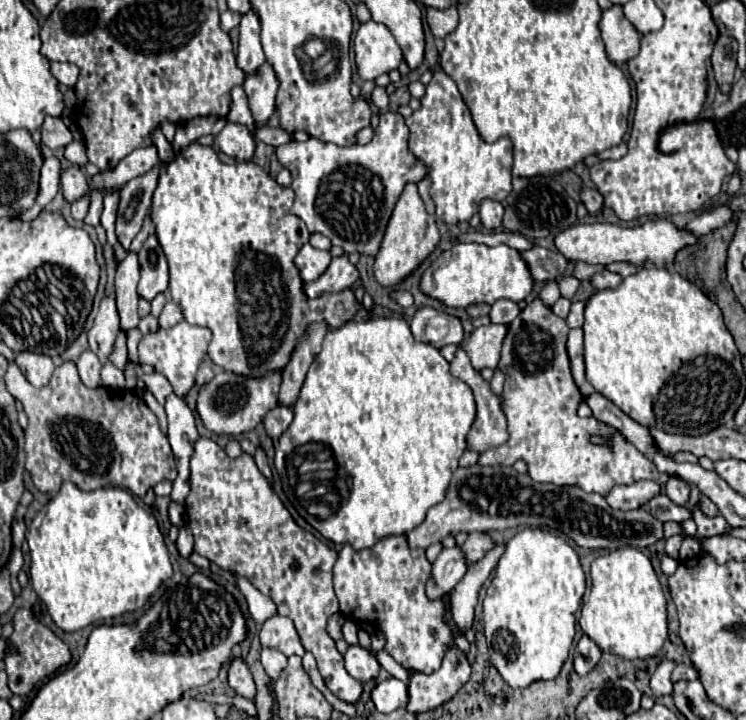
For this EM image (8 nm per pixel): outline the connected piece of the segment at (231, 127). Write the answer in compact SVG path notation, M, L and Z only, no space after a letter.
M227 124L215 140L217 148L225 152L227 156L235 158L237 162L249 162L255 154L255 138L247 130L247 126L241 124Z

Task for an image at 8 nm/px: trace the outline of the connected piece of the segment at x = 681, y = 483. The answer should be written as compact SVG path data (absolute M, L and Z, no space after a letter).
M669 476L665 484L665 494L671 498L673 504L685 506L689 502L689 484L679 476Z

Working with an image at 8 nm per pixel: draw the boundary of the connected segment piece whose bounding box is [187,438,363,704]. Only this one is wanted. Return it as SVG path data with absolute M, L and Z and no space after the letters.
M199 438L191 456L189 480L187 526L195 536L195 552L231 576L245 576L259 592L269 596L277 604L277 614L293 620L301 644L315 656L327 688L355 704L363 690L361 682L347 674L343 656L325 630L329 610L339 610L331 572L337 552L295 524L249 454L233 460L213 440Z

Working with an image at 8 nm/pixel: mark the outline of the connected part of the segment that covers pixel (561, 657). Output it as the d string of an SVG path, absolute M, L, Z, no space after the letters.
M525 528L507 542L483 600L483 624L491 662L509 686L525 688L537 680L553 680L561 672L583 594L585 574L579 556L563 536L547 528Z

